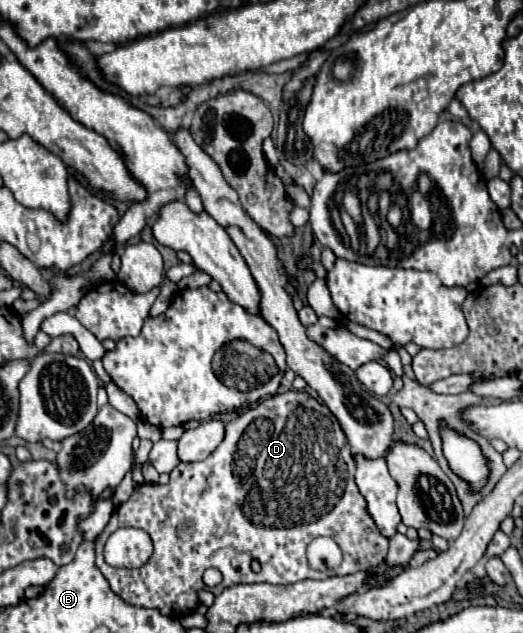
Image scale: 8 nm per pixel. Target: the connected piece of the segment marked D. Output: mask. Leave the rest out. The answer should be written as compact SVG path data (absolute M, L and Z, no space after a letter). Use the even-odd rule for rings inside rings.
M286 391L264 399L258 407L248 409L236 419L226 423L226 437L210 457L196 463L180 463L166 485L142 483L136 485L126 503L116 507L104 531L96 537L96 565L104 573L110 589L128 605L158 609L166 617L182 617L196 611L200 605L198 591L208 589L202 581L202 573L208 567L216 567L222 573L222 583L210 589L214 595L222 589L240 583L274 583L288 585L302 579L328 579L334 575L350 575L376 567L386 559L388 539L378 533L374 519L366 513L366 499L360 495L354 483L356 463L350 453L350 445L340 429L340 423L330 409L306 391ZM118 527L140 527L150 533L154 553L150 561L140 569L114 569L104 557L102 549L110 533ZM326 535L332 537L342 553L344 561L338 569L314 571L306 559L306 547L312 539ZM250 559L262 563L260 573L252 573Z

